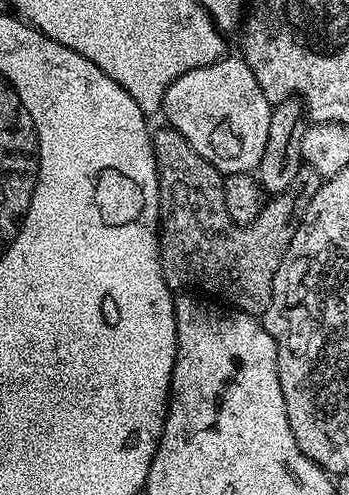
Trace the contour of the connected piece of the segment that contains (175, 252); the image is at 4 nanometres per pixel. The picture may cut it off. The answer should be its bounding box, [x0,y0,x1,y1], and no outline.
[152,126,324,317]

